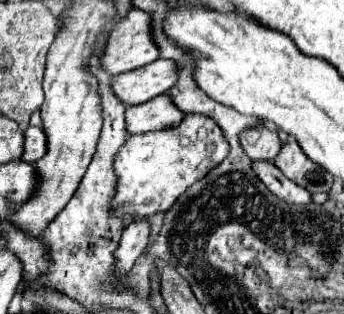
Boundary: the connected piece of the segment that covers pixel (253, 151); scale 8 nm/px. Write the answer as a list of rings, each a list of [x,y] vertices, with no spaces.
[[[262,127],[260,129],[260,137],[256,143],[248,143],[242,135],[240,139],[246,155],[252,159],[252,161],[274,161],[276,159],[276,153],[280,153],[280,147],[282,147],[282,141],[278,139],[278,133],[268,129],[268,127]]]

